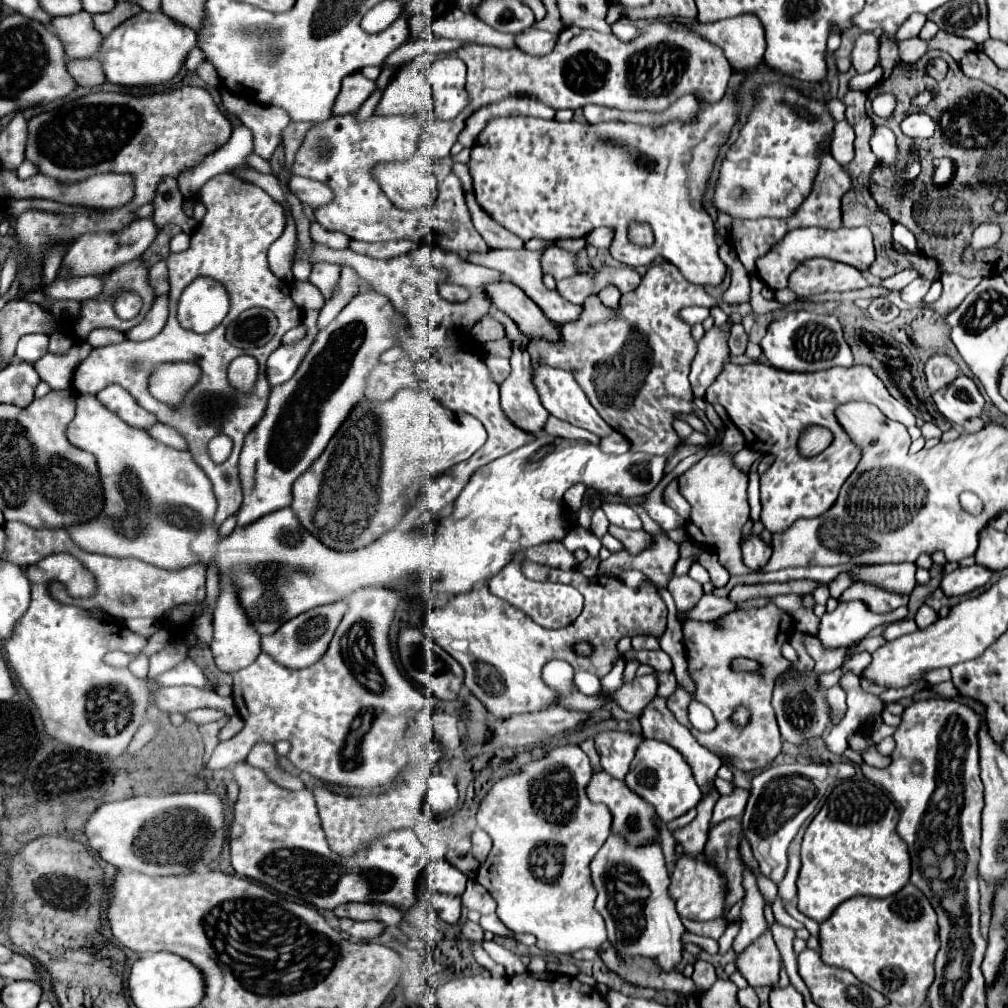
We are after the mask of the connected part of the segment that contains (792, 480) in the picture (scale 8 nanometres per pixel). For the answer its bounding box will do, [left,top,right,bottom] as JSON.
[707,361,915,533]

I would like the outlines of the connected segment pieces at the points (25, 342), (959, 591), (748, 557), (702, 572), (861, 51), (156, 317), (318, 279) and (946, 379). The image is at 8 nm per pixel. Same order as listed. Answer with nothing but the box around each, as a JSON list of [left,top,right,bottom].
[[17,335,49,363],[941,565,991,595],[743,535,771,569],[689,561,709,583],[851,33,879,73],[125,295,167,341],[309,263,341,301],[925,355,959,393]]

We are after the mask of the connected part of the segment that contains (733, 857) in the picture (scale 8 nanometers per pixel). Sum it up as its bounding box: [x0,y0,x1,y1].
[707,817,745,909]

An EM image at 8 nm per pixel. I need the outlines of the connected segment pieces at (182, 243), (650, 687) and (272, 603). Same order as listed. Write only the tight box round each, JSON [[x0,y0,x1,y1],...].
[[169,233,191,251],[613,675,657,715],[67,393,661,635]]

